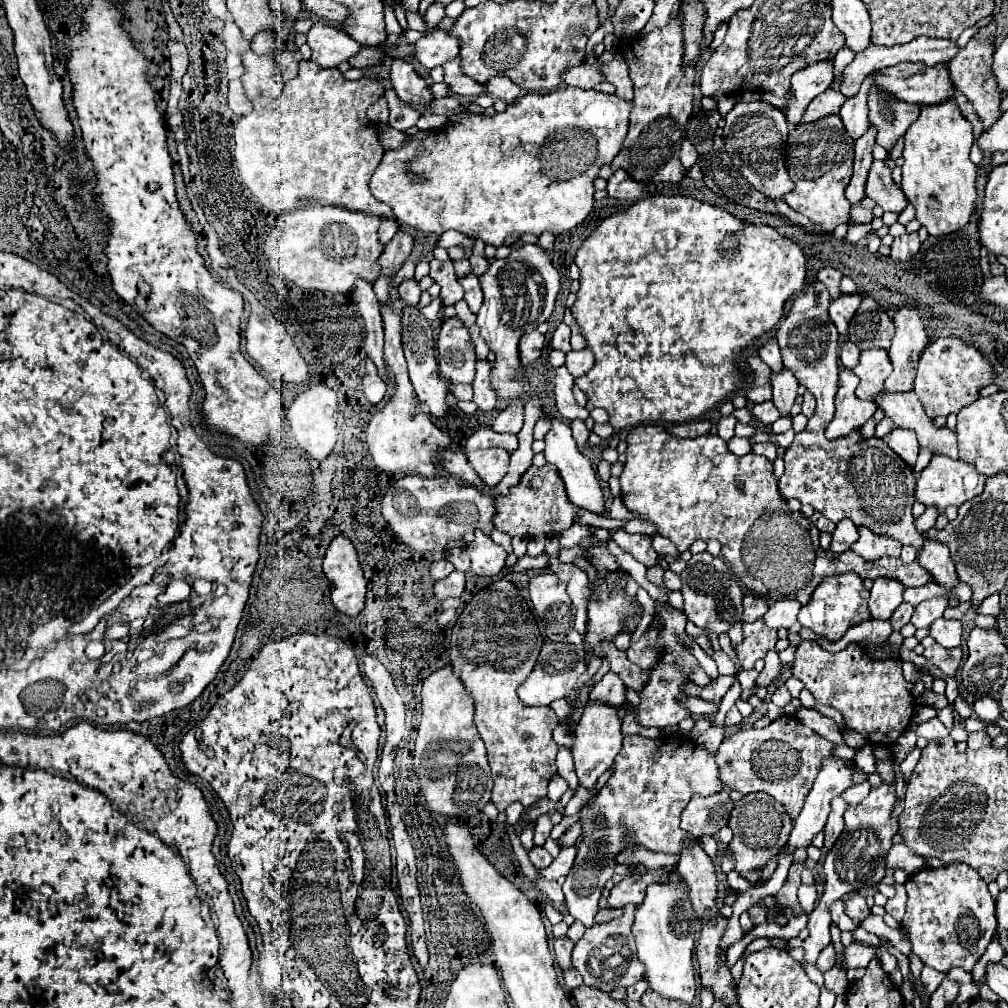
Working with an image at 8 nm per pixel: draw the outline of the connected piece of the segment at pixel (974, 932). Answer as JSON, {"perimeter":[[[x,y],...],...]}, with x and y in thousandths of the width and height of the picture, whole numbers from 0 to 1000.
{"perimeter":[[[944,856],[935,862],[917,862],[903,868],[899,884],[901,900],[893,918],[899,922],[905,945],[929,963],[954,959],[964,965],[966,955],[976,947],[988,926],[986,892],[980,886],[980,878],[970,870],[970,864],[956,856]]]}

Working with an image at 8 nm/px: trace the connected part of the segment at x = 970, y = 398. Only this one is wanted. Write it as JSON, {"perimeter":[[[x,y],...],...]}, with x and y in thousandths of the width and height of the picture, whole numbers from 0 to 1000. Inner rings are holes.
{"perimeter":[[[931,334],[913,354],[907,376],[907,390],[911,392],[923,416],[940,414],[942,410],[948,412],[958,402],[966,400],[972,394],[972,386],[986,380],[986,374],[988,370],[984,362],[968,344],[958,342],[948,334]]]}

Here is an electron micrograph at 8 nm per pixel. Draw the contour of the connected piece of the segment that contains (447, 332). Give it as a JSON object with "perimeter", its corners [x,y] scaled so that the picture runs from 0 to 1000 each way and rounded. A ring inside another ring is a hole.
{"perimeter":[[[454,314],[442,316],[435,334],[437,372],[448,380],[468,380],[472,372],[472,350],[464,326]]]}

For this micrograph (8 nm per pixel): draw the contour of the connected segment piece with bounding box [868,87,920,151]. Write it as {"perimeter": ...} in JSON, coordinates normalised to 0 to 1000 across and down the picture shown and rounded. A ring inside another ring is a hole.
{"perimeter":[[[863,86],[861,90],[861,116],[863,124],[869,126],[869,142],[883,150],[899,128],[911,118],[913,104],[891,100],[883,92]]]}

